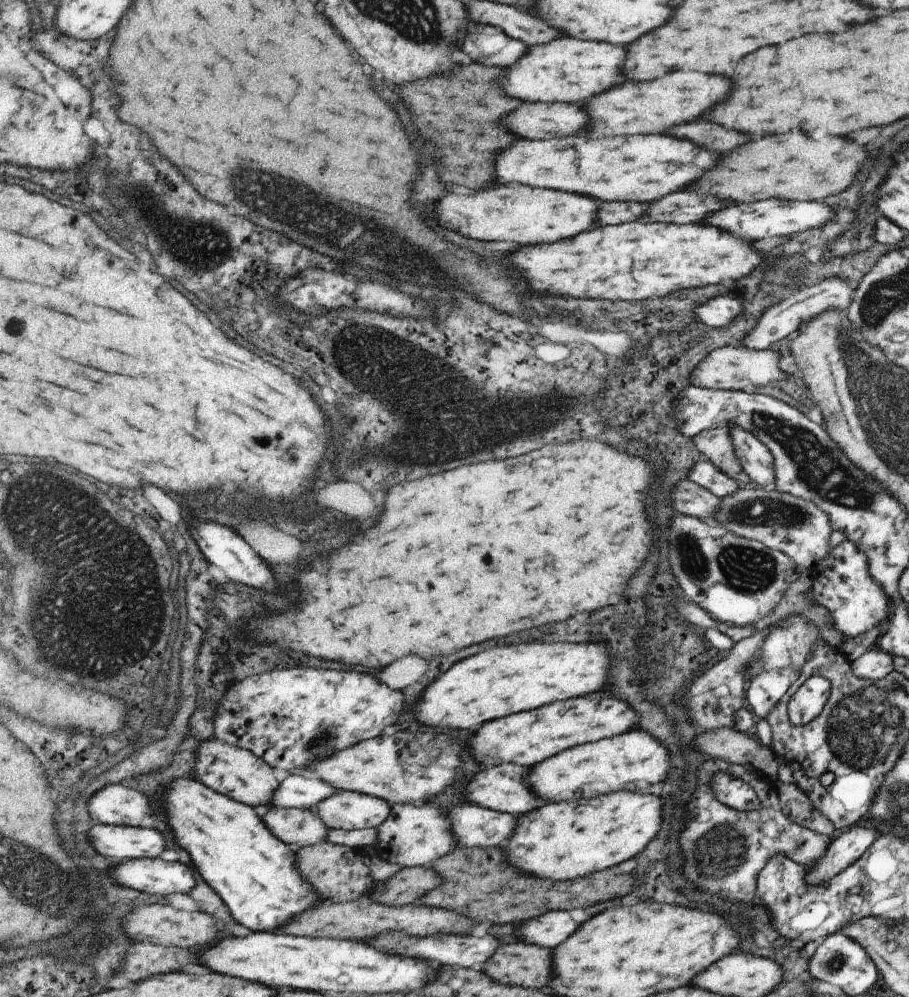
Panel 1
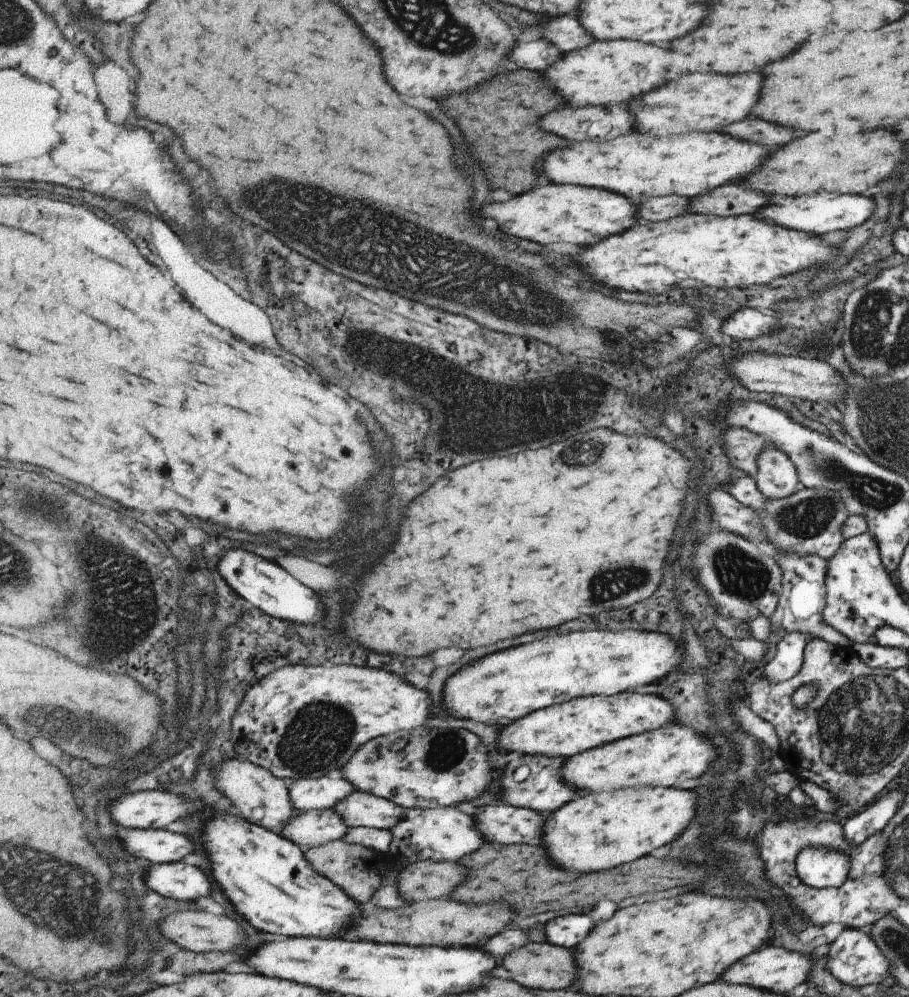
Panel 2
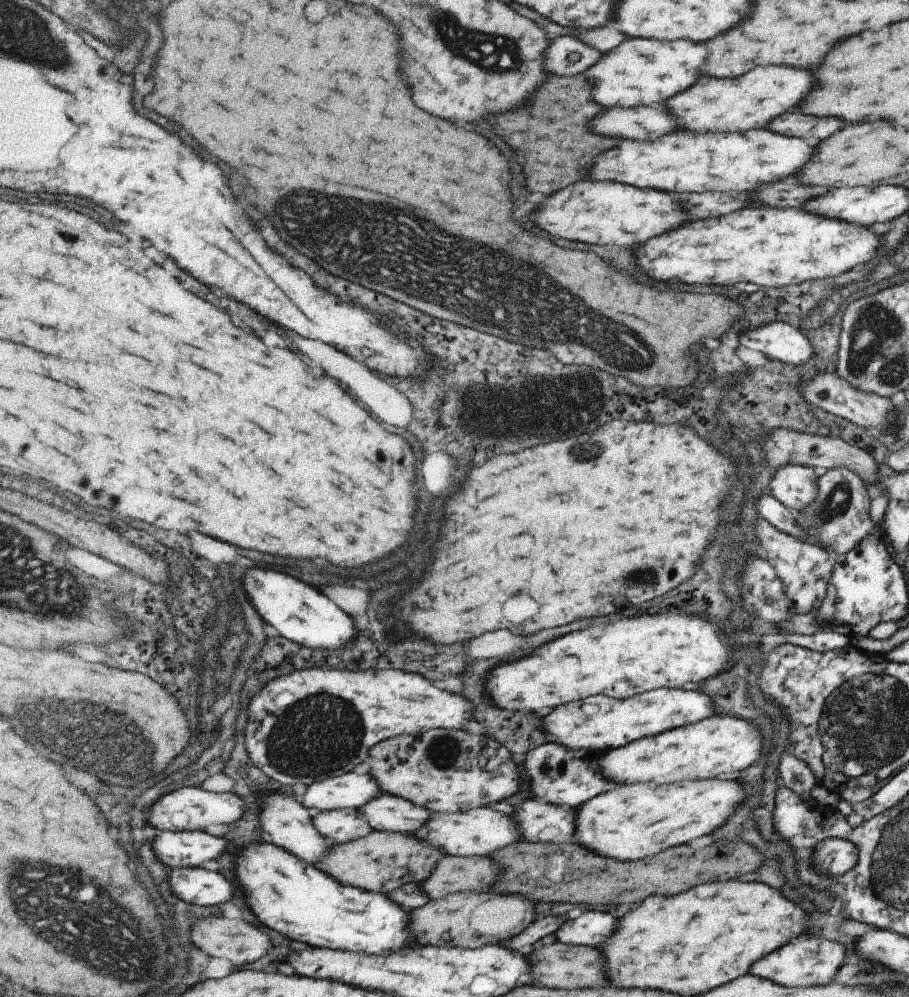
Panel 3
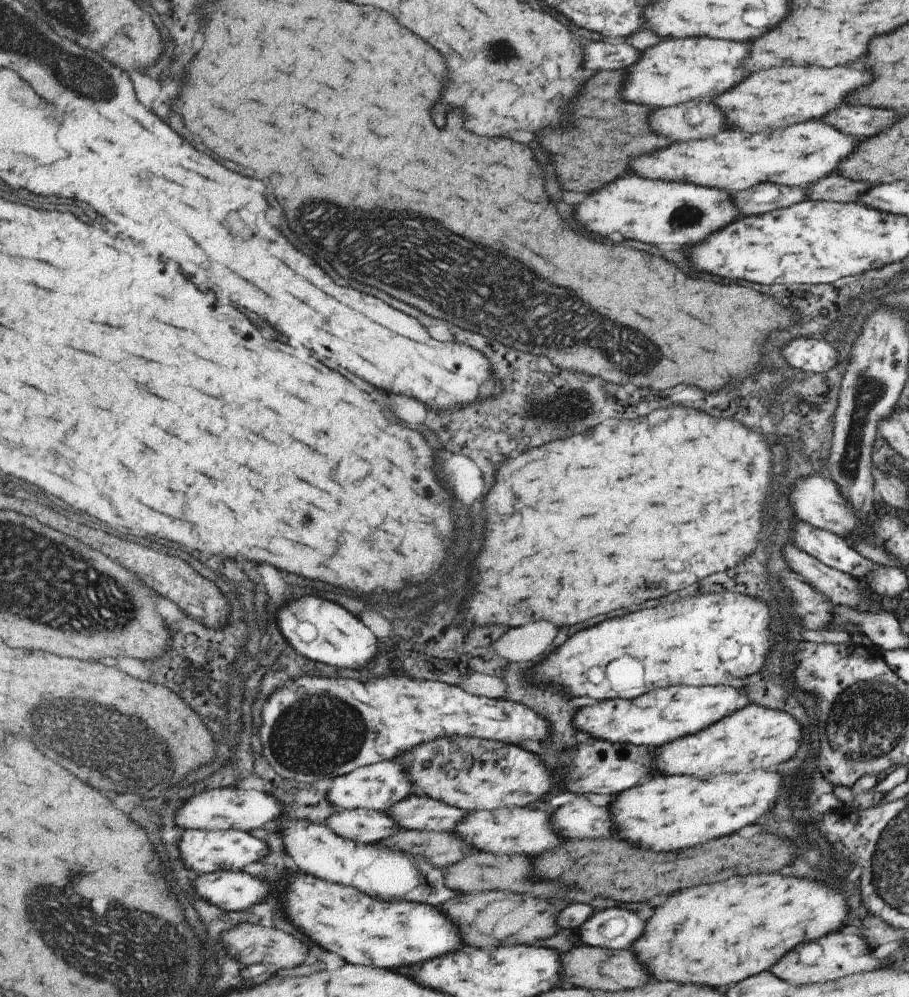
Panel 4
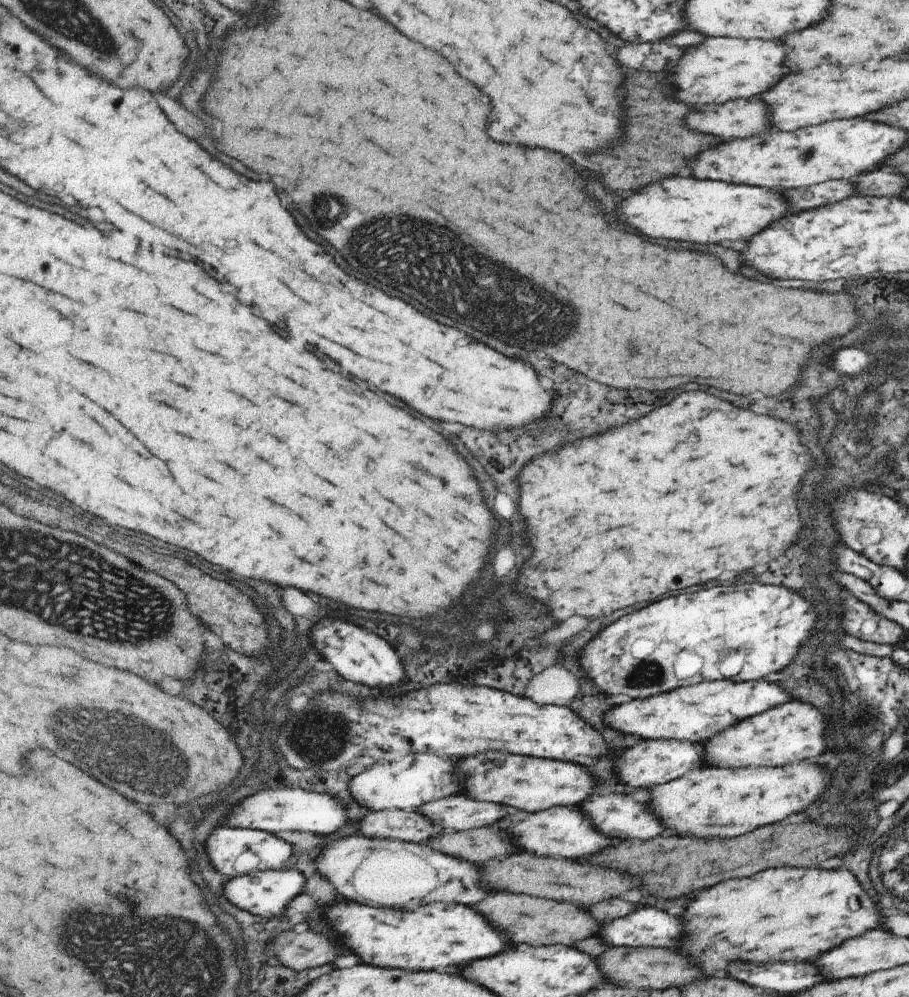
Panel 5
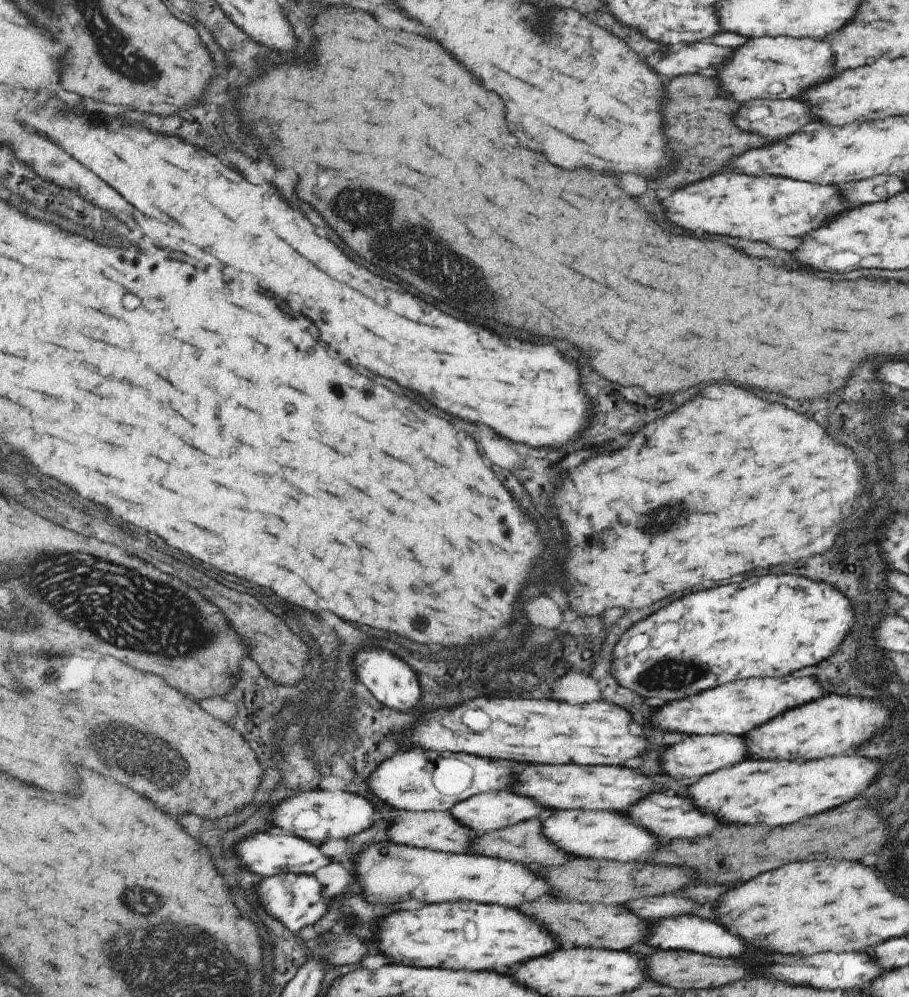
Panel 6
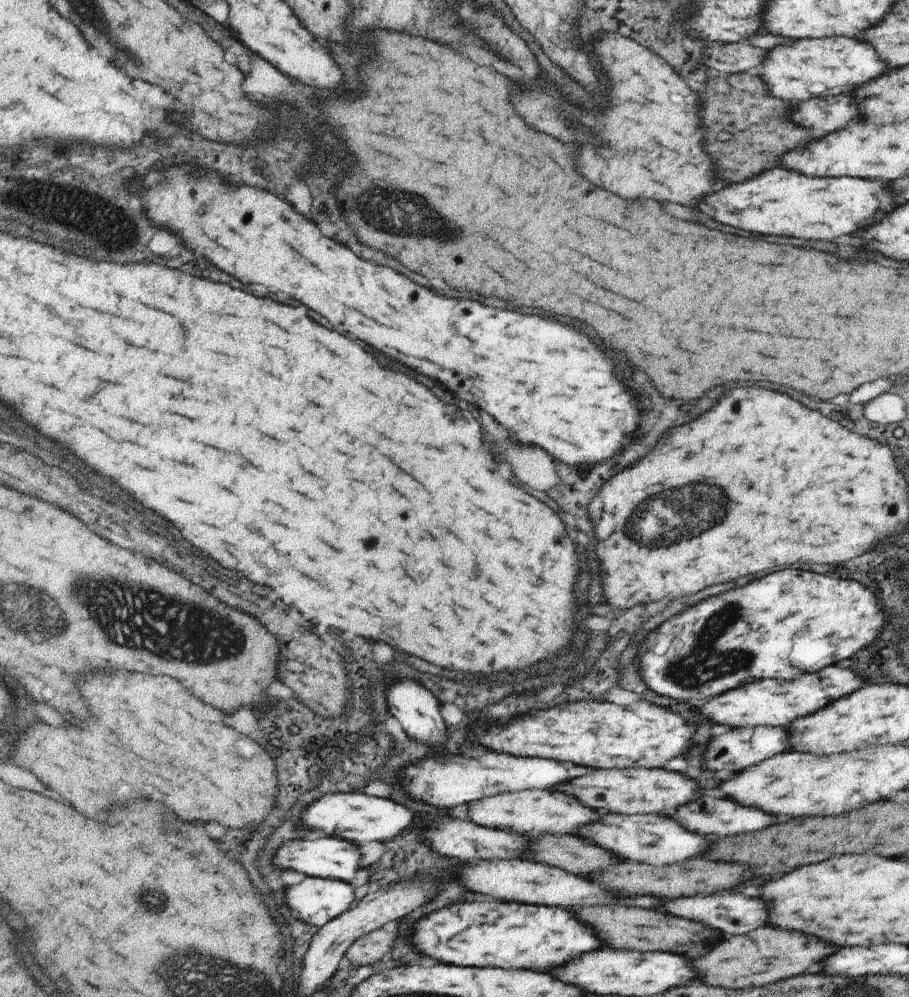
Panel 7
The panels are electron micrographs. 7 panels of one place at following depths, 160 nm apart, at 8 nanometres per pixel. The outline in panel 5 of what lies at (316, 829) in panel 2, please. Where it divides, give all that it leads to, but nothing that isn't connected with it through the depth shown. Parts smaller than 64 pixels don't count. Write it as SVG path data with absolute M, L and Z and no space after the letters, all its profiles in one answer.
M384 810L367 813L358 820L357 833L370 839L399 839L425 843L439 828L417 810Z

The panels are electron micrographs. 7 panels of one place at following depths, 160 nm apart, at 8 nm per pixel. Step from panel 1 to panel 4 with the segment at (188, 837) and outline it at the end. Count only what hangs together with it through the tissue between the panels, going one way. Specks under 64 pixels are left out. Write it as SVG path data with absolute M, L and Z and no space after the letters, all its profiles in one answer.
M299 868L296 872L287 873L287 894L283 898L283 908L285 908L283 916L287 916L290 922L300 931L303 930L313 942L317 942L325 950L337 952L347 962L355 962L355 964L399 970L399 968L409 968L411 964L417 962L443 956L447 952L455 952L461 946L467 946L459 936L457 926L437 907L403 899L371 898L367 893L359 892L354 886L331 884L331 881L325 882L325 879L303 872Z

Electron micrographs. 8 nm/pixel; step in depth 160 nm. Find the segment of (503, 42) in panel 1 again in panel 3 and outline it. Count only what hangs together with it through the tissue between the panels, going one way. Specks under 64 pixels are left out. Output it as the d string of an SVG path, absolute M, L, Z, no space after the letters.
M555 36L543 52L543 70L557 76L575 76L601 56L573 36Z

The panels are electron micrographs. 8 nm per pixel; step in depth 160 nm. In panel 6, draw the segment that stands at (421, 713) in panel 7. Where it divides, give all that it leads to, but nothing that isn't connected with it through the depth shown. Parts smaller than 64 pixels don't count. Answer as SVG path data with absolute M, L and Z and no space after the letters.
M363 648L351 662L351 674L354 680L359 680L366 686L377 701L396 711L410 712L419 704L421 693L424 693L413 668L405 660L383 648Z

